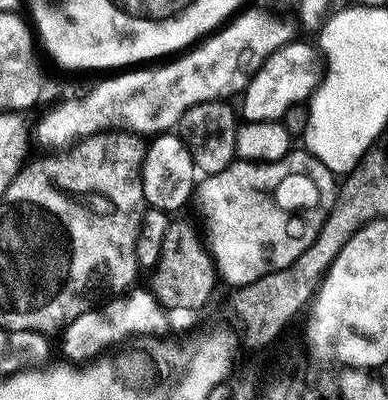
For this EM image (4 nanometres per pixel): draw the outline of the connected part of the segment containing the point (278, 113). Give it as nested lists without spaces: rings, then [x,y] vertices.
[[[296,38],[290,44],[281,46],[273,54],[269,54],[269,58],[265,58],[261,70],[253,74],[249,86],[241,93],[241,116],[244,121],[282,121],[289,106],[310,101],[321,79],[321,56],[316,45],[311,44],[306,44],[302,38]]]

